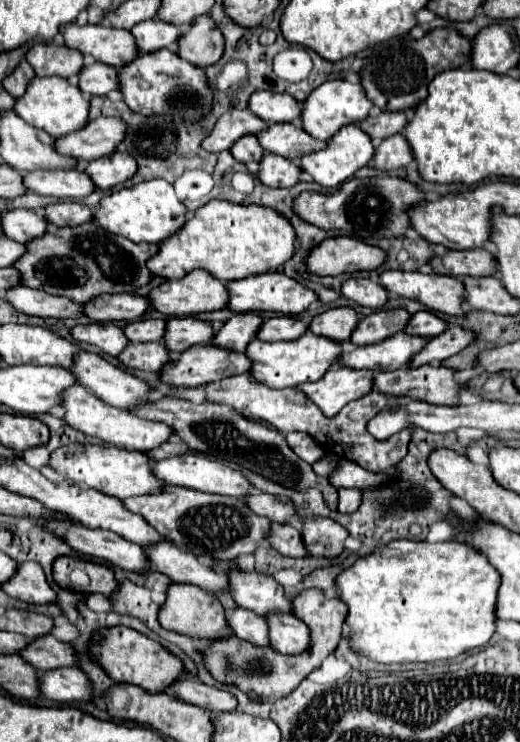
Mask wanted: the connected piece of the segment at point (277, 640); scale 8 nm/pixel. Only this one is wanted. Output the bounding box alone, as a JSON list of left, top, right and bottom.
[266,612,310,654]

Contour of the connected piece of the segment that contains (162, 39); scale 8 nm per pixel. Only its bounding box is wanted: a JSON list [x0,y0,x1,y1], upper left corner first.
[130,20,182,52]

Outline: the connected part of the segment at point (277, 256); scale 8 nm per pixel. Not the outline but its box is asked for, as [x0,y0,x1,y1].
[146,200,296,282]

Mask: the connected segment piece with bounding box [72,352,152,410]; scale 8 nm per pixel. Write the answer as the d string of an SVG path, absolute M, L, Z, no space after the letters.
M80 352L78 358L76 358L76 364L74 364L72 372L74 372L78 384L86 386L92 394L96 394L96 396L102 398L106 404L112 404L112 406L116 406L116 408L124 408L124 410L128 408L128 410L130 410L130 408L138 408L138 406L150 402L148 394L150 394L152 388L150 388L150 384L148 384L146 380L142 380L142 378L138 378L138 376L134 376L134 374L130 374L130 372L126 372L126 370L114 366L114 364L110 364L110 362L108 362L106 358L102 358L100 354Z

